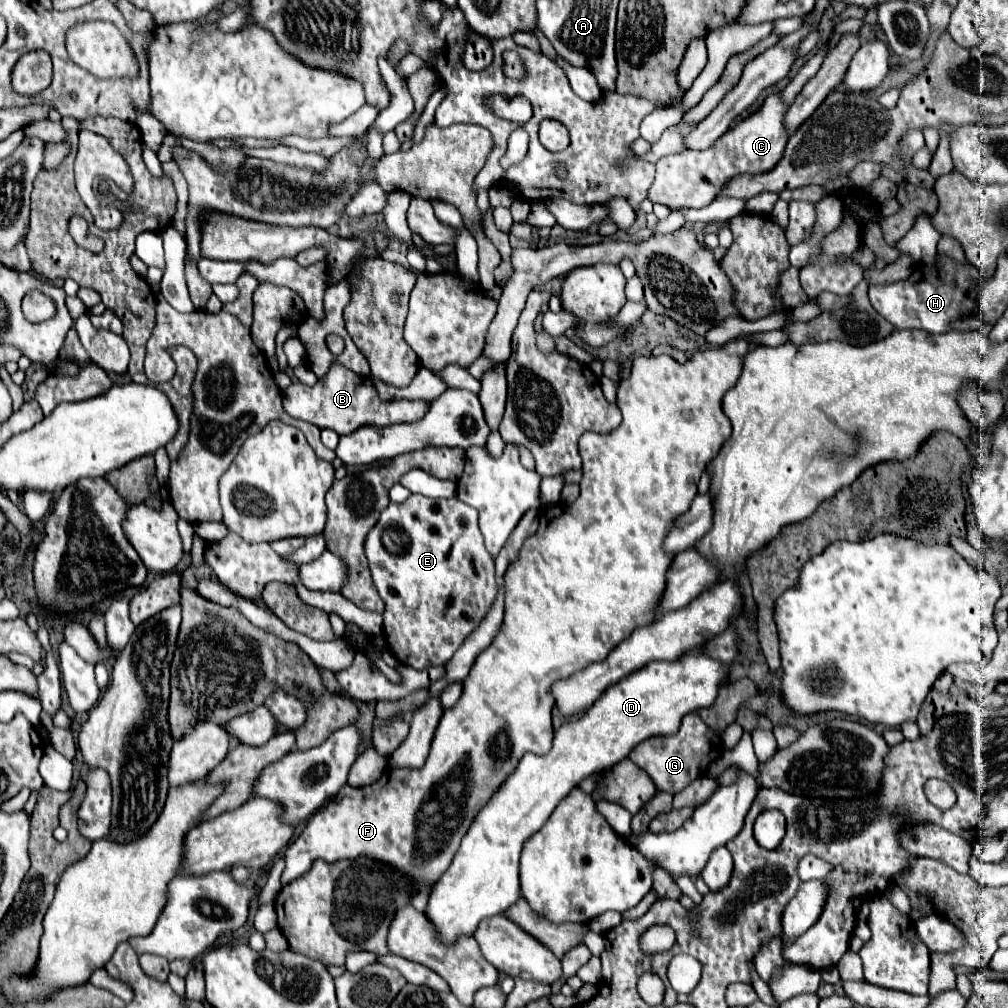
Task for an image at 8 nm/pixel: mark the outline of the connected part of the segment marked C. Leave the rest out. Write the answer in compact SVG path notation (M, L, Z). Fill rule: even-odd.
M772 93L766 97L764 105L742 119L736 127L732 127L726 135L722 135L714 147L706 151L682 151L678 155L666 155L656 163L655 179L648 191L652 203L676 207L694 207L700 209L708 205L714 197L722 195L724 185L740 175L740 173L762 173L770 171L784 153L788 143L788 129L784 123L784 115L788 111L788 103L782 99L782 93Z

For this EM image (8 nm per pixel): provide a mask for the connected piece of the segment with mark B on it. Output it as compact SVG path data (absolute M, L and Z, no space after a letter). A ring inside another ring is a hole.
M332 363L328 375L320 377L316 385L304 385L300 381L292 381L290 387L284 391L284 409L288 415L296 419L304 419L314 423L316 427L334 429L338 435L348 435L360 427L386 427L392 423L404 423L420 419L428 409L428 399L396 399L384 401L372 381L372 377L356 375L352 369L342 367L340 363Z

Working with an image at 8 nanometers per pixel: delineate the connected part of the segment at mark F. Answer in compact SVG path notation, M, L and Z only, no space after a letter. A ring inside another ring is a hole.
M732 339L728 341L724 347L720 349L708 349L708 351L698 351L694 353L686 363L678 363L676 359L672 359L670 355L638 355L632 361L632 373L628 379L624 379L624 387L618 387L618 407L624 415L624 423L620 423L620 427L616 427L614 431L600 435L600 433L586 433L580 439L580 457L582 457L582 471L584 477L580 481L580 497L576 503L572 503L570 507L561 507L556 505L552 509L544 509L540 511L540 527L538 531L528 537L520 549L520 557L508 567L504 579L506 579L506 605L504 605L504 625L500 627L498 635L494 637L494 643L482 651L482 655L478 655L478 659L474 661L472 671L468 673L466 681L464 681L464 691L458 699L458 703L450 709L444 711L434 739L432 739L432 747L430 753L424 761L424 765L420 769L404 769L404 767L388 767L384 769L384 773L380 775L378 781L366 785L366 787L344 787L338 793L338 801L326 803L322 809L318 809L316 815L310 817L308 827L304 825L304 829L300 831L298 839L294 839L294 843L288 845L284 861L286 861L286 869L282 873L282 885L290 883L296 879L296 875L302 875L310 869L314 859L322 859L328 863L334 861L342 861L342 859L356 859L358 855L370 857L378 863L390 865L392 869L396 869L398 873L406 875L408 879L414 879L412 883L412 905L418 911L424 911L426 903L428 903L428 895L432 891L432 885L440 879L440 875L448 869L452 857L454 857L454 843L462 837L462 831L468 831L470 823L474 821L474 817L478 815L478 811L492 799L492 795L500 789L500 785L514 773L514 769L518 767L518 761L522 759L522 755L526 751L548 751L550 743L552 743L552 717L550 711L554 707L554 699L550 699L548 689L550 683L564 679L566 675L580 671L582 667L588 667L590 663L604 659L622 639L626 639L626 635L630 635L630 631L634 631L640 625L652 623L654 615L652 609L656 607L658 599L662 597L664 591L664 573L666 567L670 567L670 559L672 555L662 551L662 539L666 535L666 531L670 529L672 521L682 515L692 499L696 497L696 485L700 475L706 469L706 463L718 453L718 449L722 447L722 443L730 437L732 431L732 423L730 419L724 415L722 411L722 395L724 391L728 391L730 387L734 387L734 383L738 381L740 375L740 367L742 367L742 355L748 351L750 347L742 341L742 339Z

